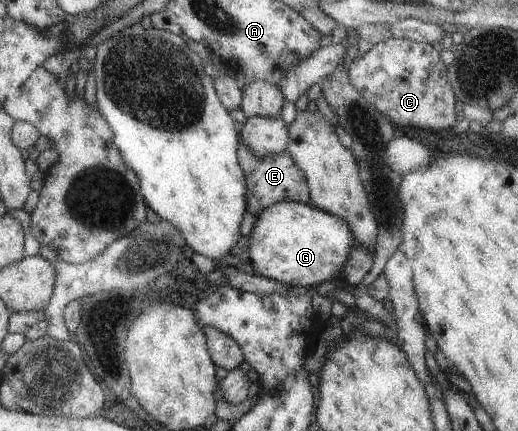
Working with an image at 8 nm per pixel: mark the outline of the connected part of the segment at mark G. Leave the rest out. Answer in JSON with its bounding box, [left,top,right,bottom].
[244,201,355,287]

